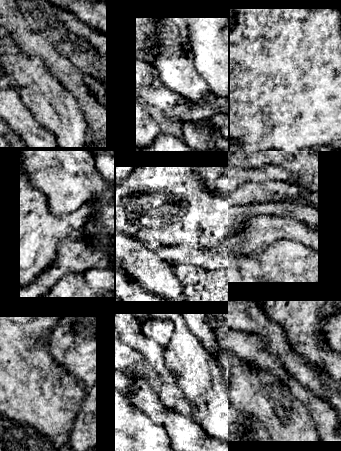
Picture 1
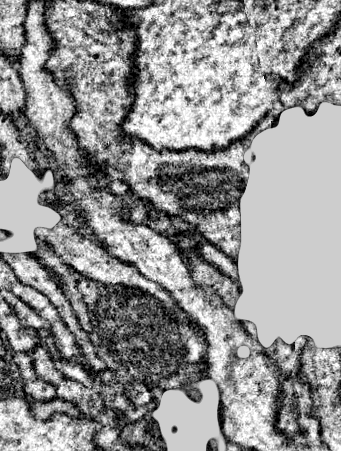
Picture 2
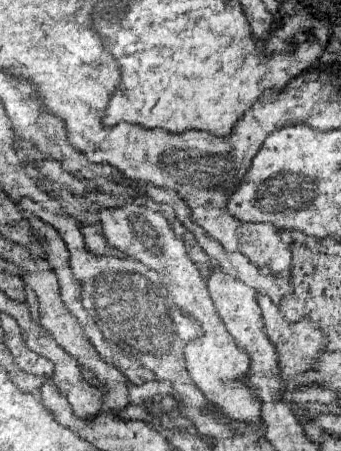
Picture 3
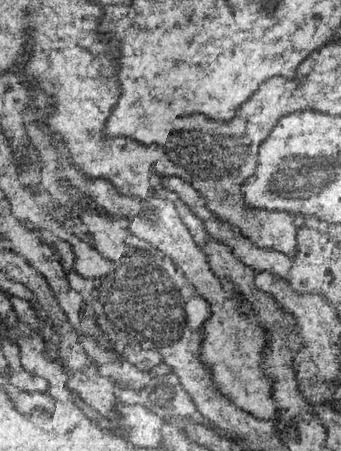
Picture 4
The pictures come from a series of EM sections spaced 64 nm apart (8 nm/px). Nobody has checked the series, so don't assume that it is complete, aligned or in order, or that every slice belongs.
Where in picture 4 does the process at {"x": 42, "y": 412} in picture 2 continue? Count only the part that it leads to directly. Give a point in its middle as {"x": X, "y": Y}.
{"x": 26, "y": 402}

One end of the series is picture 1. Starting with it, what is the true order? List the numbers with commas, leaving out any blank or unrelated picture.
1, 3, 4, 2

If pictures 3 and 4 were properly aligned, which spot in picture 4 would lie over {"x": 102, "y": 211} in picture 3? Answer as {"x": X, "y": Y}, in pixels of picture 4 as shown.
{"x": 96, "y": 226}

